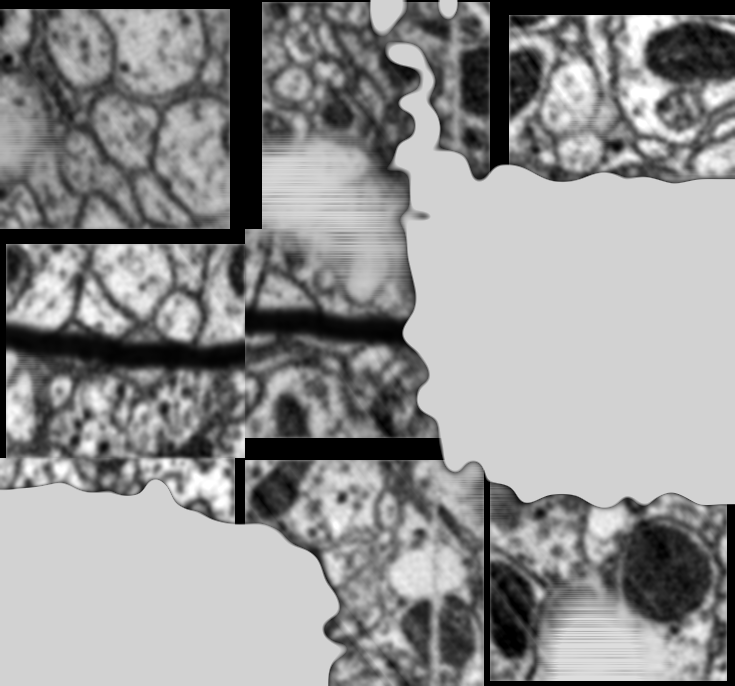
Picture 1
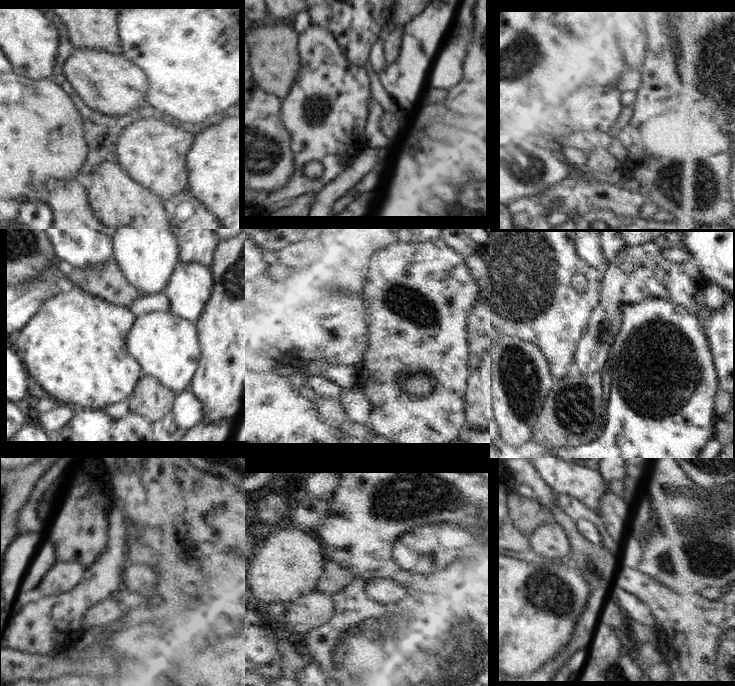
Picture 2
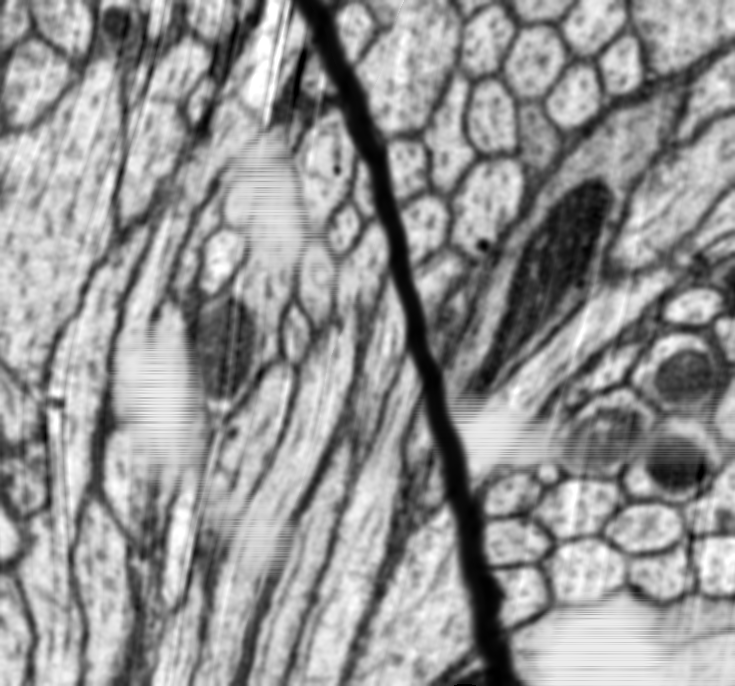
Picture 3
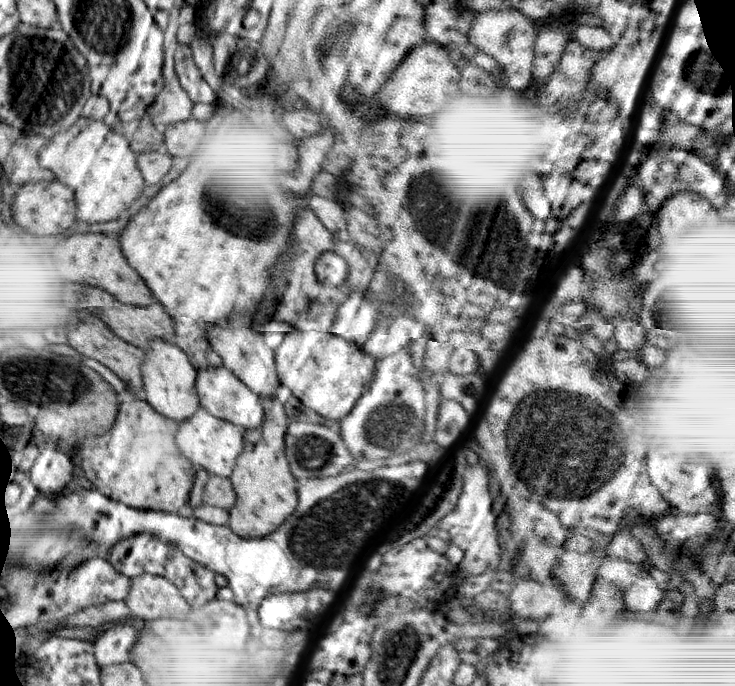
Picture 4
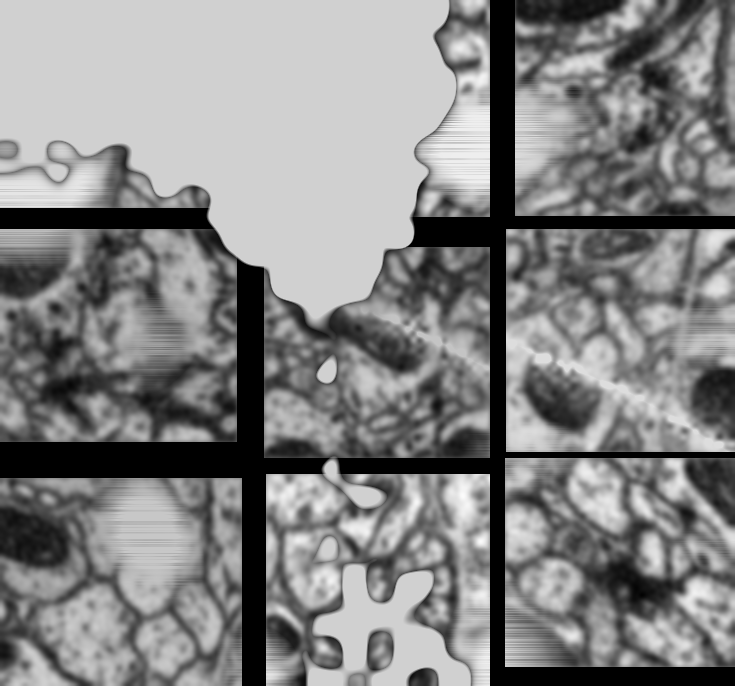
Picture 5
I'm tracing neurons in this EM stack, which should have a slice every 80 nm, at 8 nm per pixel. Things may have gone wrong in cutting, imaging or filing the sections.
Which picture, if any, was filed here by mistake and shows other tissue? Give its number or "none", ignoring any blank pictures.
3

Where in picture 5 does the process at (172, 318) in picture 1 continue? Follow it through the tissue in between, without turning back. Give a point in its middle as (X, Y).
(192, 601)

